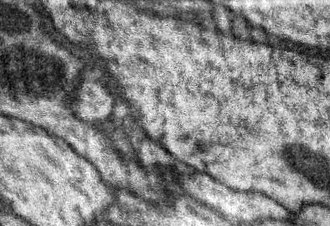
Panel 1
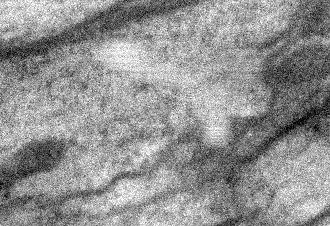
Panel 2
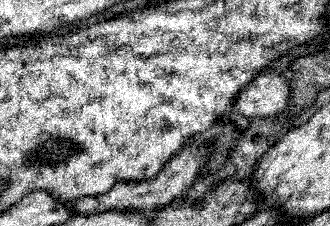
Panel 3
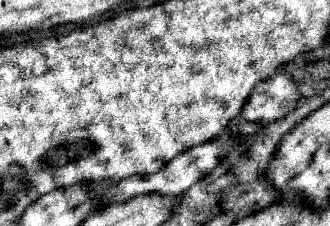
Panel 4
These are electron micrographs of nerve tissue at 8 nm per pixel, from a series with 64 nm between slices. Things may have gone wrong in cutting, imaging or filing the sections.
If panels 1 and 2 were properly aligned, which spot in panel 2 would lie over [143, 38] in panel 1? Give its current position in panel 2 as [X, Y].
[185, 36]

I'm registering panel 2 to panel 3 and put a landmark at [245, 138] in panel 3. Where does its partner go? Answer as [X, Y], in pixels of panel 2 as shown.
[240, 142]

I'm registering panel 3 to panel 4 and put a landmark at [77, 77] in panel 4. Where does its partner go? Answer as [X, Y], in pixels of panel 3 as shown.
[75, 74]

